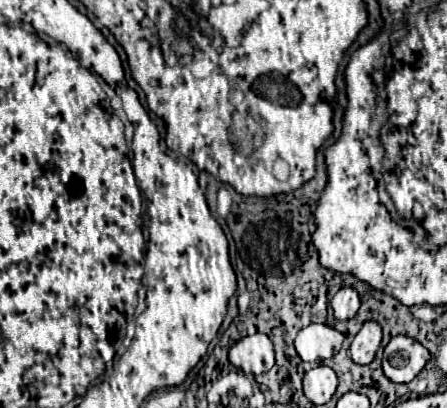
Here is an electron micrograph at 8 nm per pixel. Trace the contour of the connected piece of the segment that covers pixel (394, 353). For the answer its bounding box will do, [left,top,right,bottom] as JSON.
[383,335,429,383]

